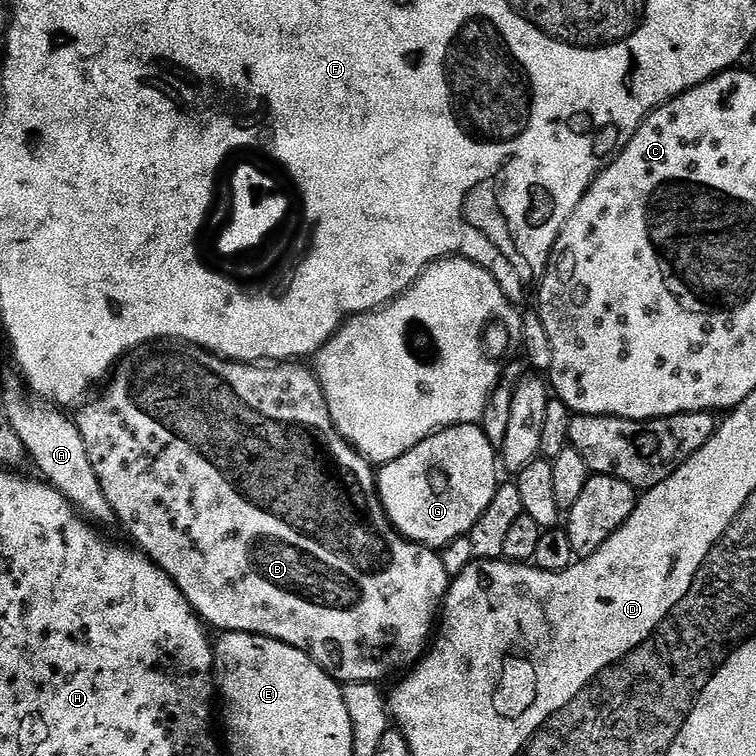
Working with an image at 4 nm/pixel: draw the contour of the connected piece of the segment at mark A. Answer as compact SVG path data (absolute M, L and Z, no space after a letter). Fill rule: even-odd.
M19 379L16 380L8 380L4 384L2 411L8 415L10 426L26 446L31 463L36 463L37 470L41 472L37 473L52 487L57 488L85 521L96 526L115 525L116 515L110 502L106 502L106 496L102 494L102 486L94 474L94 466L90 466L90 454L86 454L86 444L82 442L82 434L75 419L68 417L67 420L58 410L43 412L42 409L35 408L25 385Z

